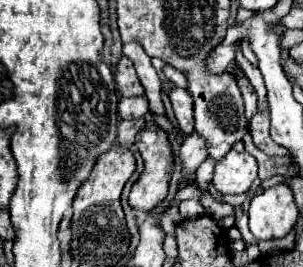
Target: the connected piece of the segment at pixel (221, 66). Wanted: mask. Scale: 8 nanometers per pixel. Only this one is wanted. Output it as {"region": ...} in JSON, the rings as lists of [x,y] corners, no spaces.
{"region":[[[239,43],[237,45],[218,46],[213,50],[205,62],[209,72],[219,74],[225,71],[226,67],[235,59],[237,49],[239,49]]]}

